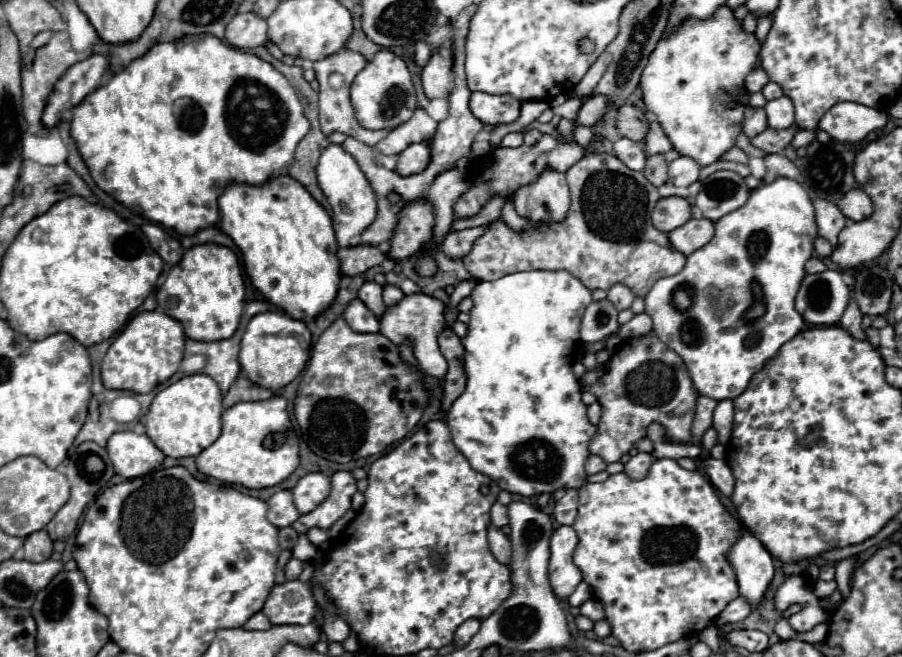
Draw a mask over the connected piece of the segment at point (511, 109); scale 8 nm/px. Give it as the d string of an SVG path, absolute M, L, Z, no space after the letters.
M475 91L471 95L469 105L473 115L481 123L493 125L493 127L515 121L519 117L519 107L521 107L521 103L511 95L489 95L481 91Z

